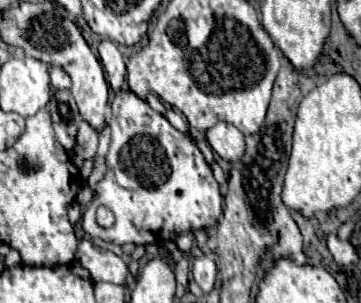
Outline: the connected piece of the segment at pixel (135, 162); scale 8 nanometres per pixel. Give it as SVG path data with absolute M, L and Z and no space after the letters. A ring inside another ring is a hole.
M123 89L115 93L115 99L111 103L111 145L107 153L107 173L105 179L97 183L95 193L97 199L87 207L83 213L83 231L89 233L91 237L99 237L103 241L115 243L115 245L125 245L125 243L135 243L135 245L147 245L147 243L163 243L163 241L175 241L181 233L197 231L197 229L209 229L213 227L223 209L223 195L219 191L219 185L213 177L211 167L203 159L201 151L197 145L193 145L181 131L177 131L161 113L153 111L147 101L137 97L133 91ZM105 205L113 211L115 223L111 227L101 227L95 221L93 207Z

